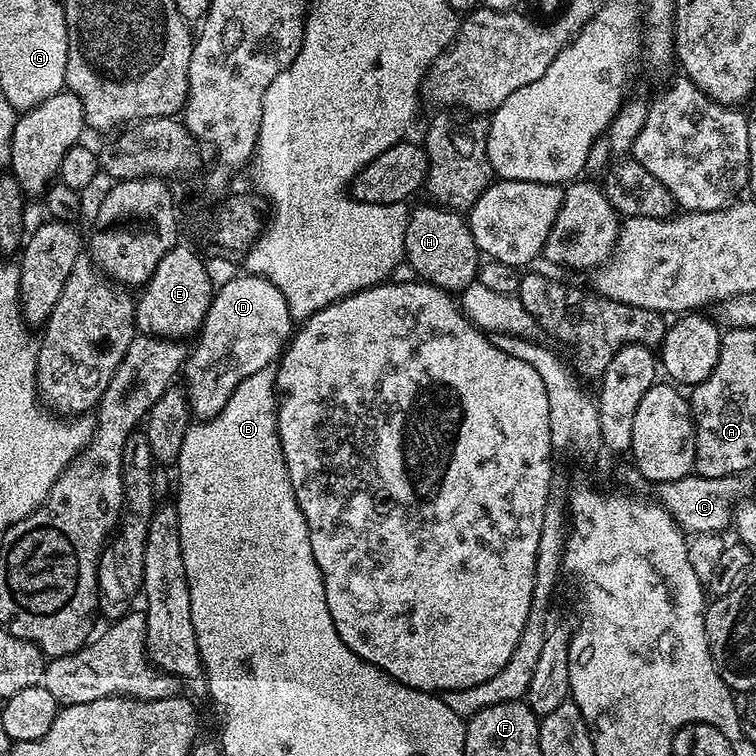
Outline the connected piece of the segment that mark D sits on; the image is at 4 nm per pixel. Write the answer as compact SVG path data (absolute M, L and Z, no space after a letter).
M239 274L233 280L215 289L212 305L200 328L196 348L188 353L188 361L182 369L182 380L188 394L188 407L192 409L193 417L200 420L213 420L230 402L230 394L250 374L258 374L258 370L269 367L283 353L290 337L294 332L294 321L286 306L286 298L282 298L282 290L274 286L265 276Z

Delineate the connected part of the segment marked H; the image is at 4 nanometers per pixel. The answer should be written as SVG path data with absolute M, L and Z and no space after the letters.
M427 202L421 208L413 207L408 214L404 260L425 284L443 288L449 294L459 294L466 286L477 283L482 263L482 253L474 242L467 219L459 211L441 208L435 202Z

